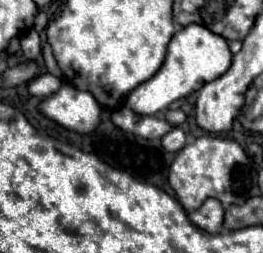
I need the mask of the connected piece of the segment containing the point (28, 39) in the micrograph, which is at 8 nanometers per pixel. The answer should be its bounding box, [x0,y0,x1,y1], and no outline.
[21,30,41,60]

